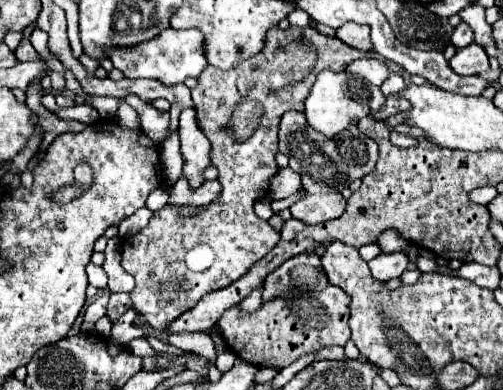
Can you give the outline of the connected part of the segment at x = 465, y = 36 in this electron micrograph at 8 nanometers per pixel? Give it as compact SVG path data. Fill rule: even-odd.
M461 22L461 24L453 30L451 42L453 42L457 48L465 48L467 44L471 44L471 42L473 42L473 30L469 28L469 24Z

